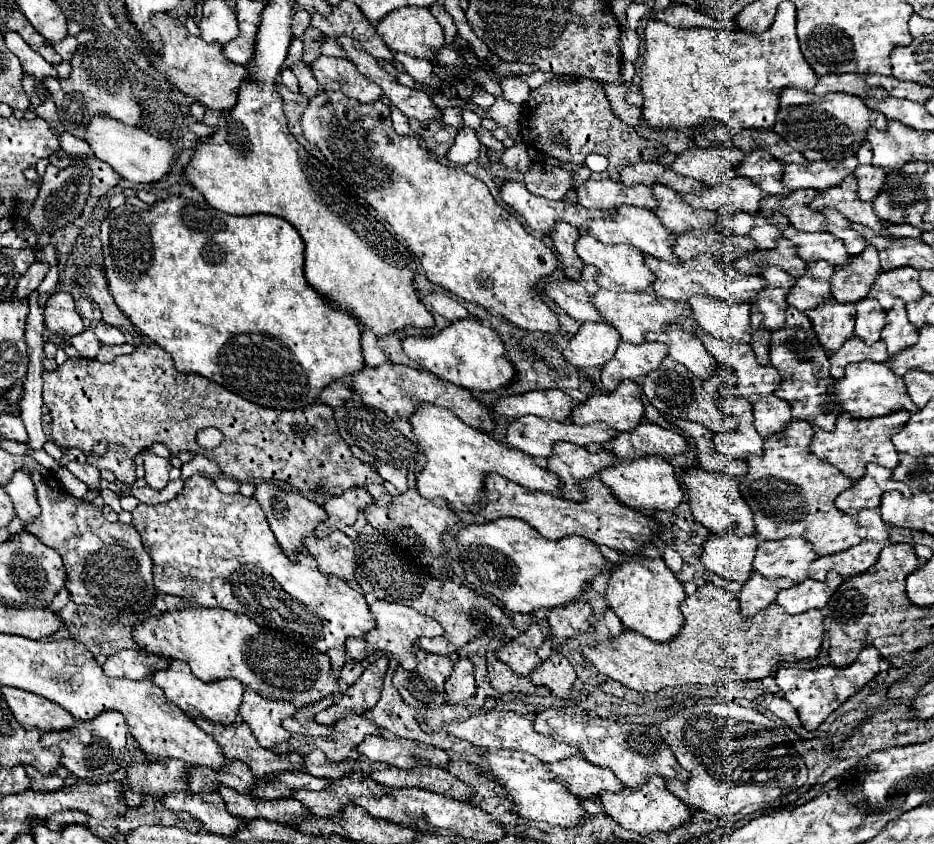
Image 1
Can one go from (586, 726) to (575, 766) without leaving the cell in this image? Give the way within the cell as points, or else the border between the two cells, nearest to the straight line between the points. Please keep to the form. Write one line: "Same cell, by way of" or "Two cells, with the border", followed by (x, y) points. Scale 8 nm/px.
Two cells, with the border (580, 754), (592, 765), (609, 769), (625, 787)

